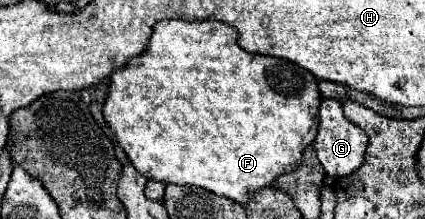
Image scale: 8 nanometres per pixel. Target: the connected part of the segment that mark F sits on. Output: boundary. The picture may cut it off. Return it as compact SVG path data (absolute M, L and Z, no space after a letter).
M160 20L158 26L152 28L152 36L148 40L148 46L142 54L134 56L132 60L128 60L128 64L120 70L114 70L110 74L110 86L108 86L108 94L104 100L104 120L108 124L108 128L114 132L114 138L118 142L118 146L126 152L128 160L132 162L132 166L146 178L146 180L158 180L164 184L192 184L192 186L200 186L206 188L218 196L226 196L232 198L236 202L248 202L258 190L272 186L272 182L298 168L298 164L302 162L302 152L304 148L314 142L316 138L316 128L318 128L318 108L320 108L320 92L318 92L318 82L316 78L300 68L298 64L292 64L290 60L282 60L282 58L274 58L274 56L262 56L262 54L250 54L246 50L242 50L236 42L238 32L232 26L226 26L222 22L216 20L208 20L208 22L186 22L186 20Z

